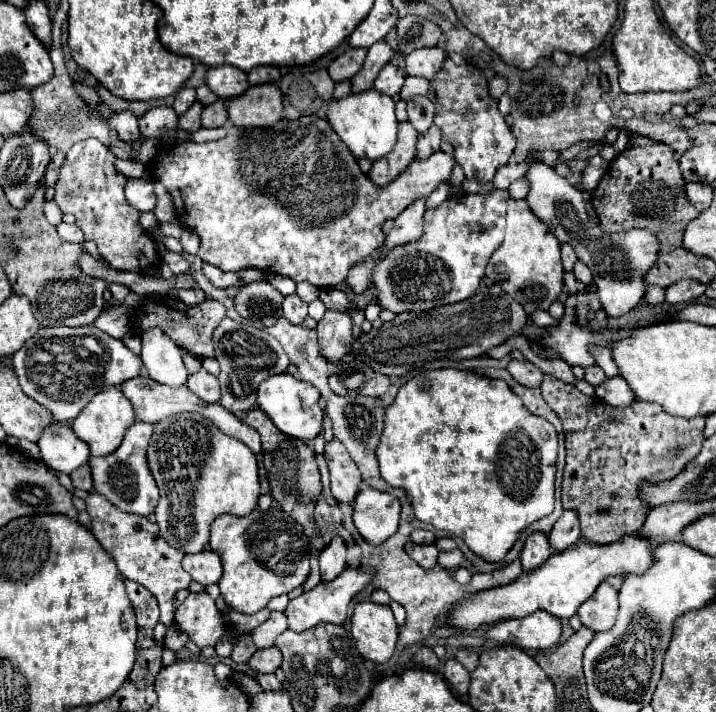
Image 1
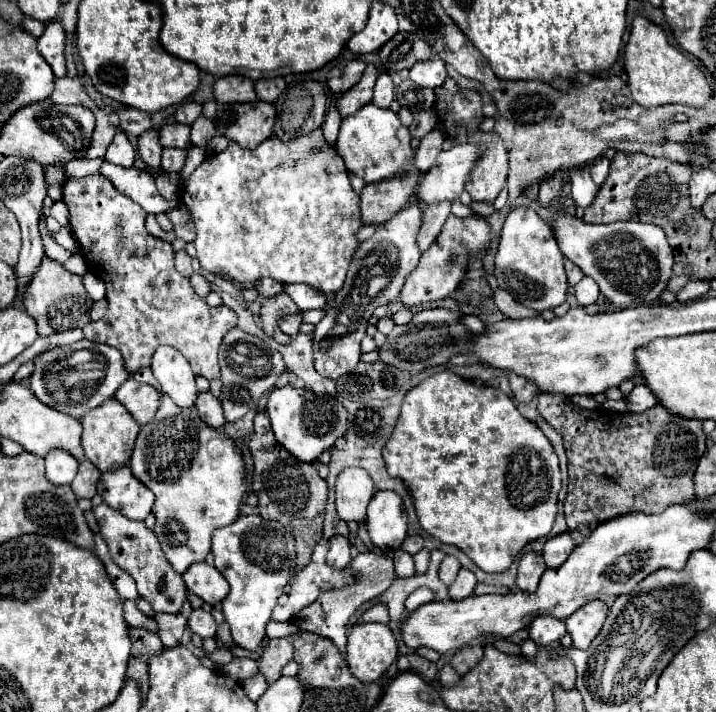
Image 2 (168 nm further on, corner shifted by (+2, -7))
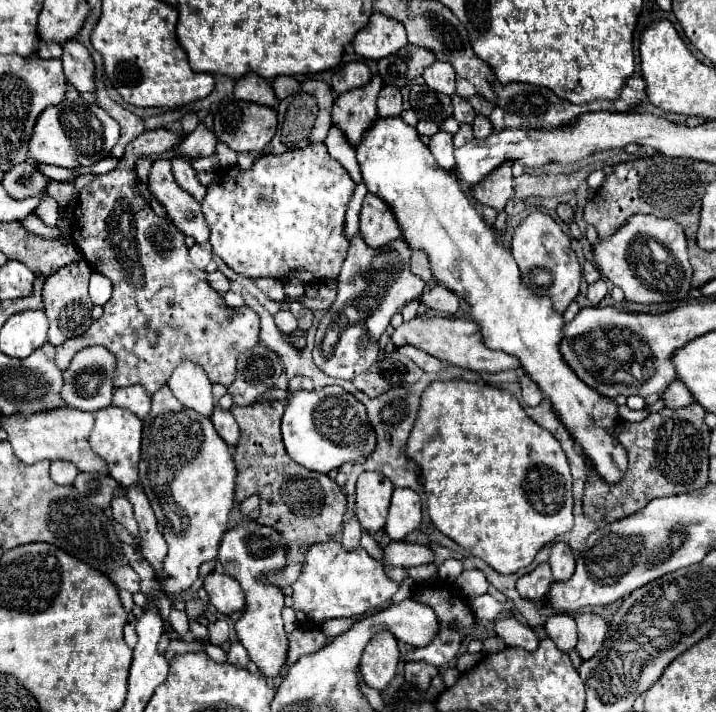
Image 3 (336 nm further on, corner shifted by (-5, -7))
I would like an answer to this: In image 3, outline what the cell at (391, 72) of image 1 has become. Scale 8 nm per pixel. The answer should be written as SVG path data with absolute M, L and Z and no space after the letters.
M383 85L383 89L379 91L379 97L377 97L379 117L399 117L401 111L403 111L403 105L401 105L399 89Z

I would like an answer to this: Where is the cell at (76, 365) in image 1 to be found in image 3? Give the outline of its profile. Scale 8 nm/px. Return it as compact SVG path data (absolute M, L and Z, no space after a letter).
M99 345L93 347L85 347L81 349L75 359L71 361L69 369L63 373L65 377L65 385L61 389L61 397L69 407L87 411L87 413L95 413L101 411L105 407L111 405L111 397L113 397L113 373L115 373L115 357L113 353L105 351Z

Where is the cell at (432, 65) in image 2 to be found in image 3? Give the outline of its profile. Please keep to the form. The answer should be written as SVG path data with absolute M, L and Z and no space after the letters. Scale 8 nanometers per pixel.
M435 61L433 65L429 65L425 69L423 79L431 89L435 89L439 93L445 93L445 95L455 93L455 71L453 71L453 67L449 63Z

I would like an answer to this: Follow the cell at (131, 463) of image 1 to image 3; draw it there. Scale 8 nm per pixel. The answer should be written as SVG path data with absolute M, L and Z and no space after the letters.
M139 485L127 487L127 497L133 503L135 517L139 523L139 549L145 561L151 563L151 567L165 579L161 573L163 557L167 555L167 543L163 535L157 531L157 519L153 515L153 509L149 505L149 499L145 499L145 493Z

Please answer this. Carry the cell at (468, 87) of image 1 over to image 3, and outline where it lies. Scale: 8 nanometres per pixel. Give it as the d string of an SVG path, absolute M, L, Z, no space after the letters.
M511 163L501 165L489 177L473 187L473 195L481 205L489 205L497 211L503 211L507 201L513 197L513 177Z

